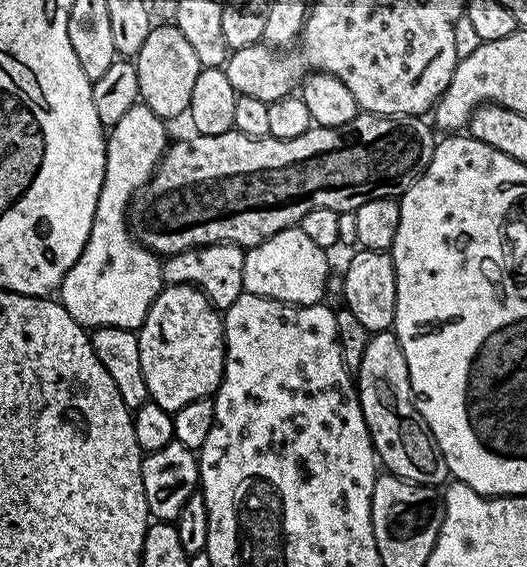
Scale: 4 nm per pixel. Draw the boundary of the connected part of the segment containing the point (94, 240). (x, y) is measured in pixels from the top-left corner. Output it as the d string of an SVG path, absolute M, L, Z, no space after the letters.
M140 102L126 111L125 115L121 117L121 122L117 122L109 129L109 135L107 136L107 157L105 158L105 178L101 182L101 194L97 198L97 210L93 214L93 226L89 230L89 238L85 242L85 250L81 250L77 262L73 262L73 266L67 271L65 278L61 281L57 289L57 299L59 303L63 305L65 311L67 311L78 324L82 324L83 327L88 330L104 328L105 326L117 326L118 328L129 328L132 330L139 329L145 322L145 318L149 314L151 304L157 298L157 294L165 286L163 282L163 265L160 257L152 252L150 248L140 244L131 234L131 229L129 227L129 209L132 200L135 199L135 193L138 192L140 188L144 188L144 186L147 185L147 181L151 179L151 176L155 172L155 167L159 164L159 159L163 157L163 153L166 152L169 147L167 128L168 125L161 117L157 114L153 114L153 110L149 110L146 104Z

